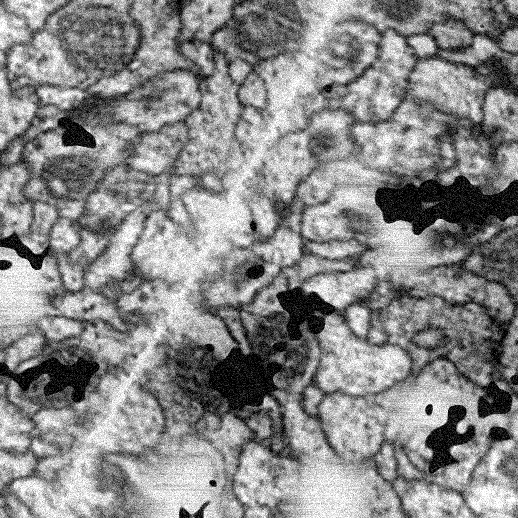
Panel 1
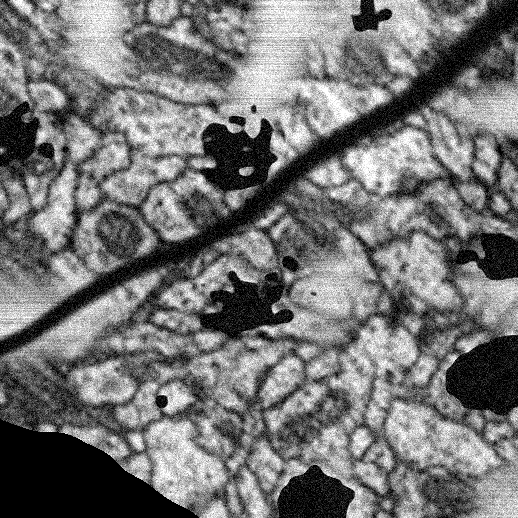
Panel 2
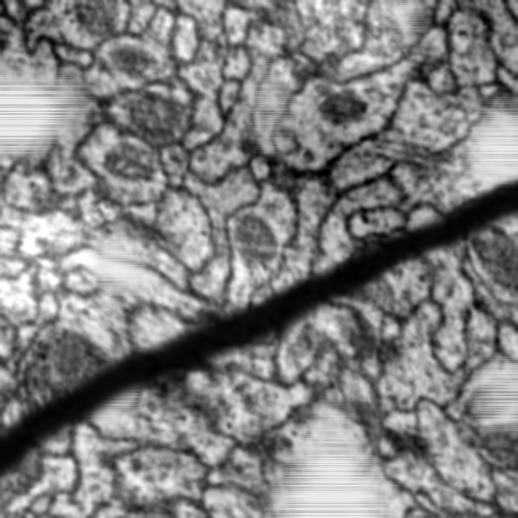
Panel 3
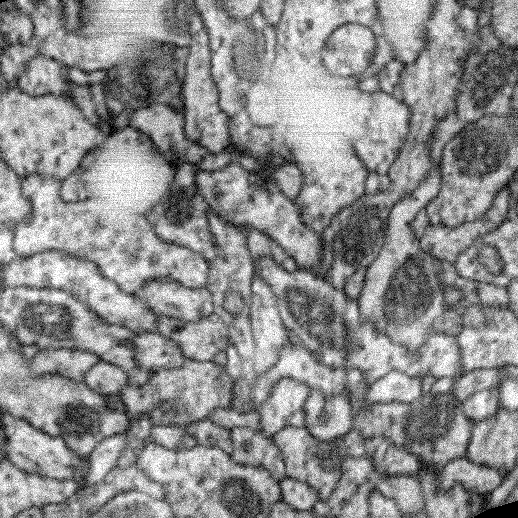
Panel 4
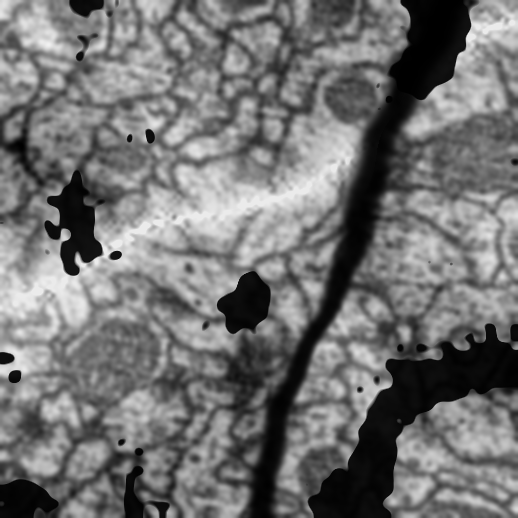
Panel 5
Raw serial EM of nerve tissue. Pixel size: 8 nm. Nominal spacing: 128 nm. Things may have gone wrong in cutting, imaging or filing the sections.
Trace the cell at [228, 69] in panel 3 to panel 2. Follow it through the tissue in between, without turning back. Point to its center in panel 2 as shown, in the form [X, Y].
[174, 397]

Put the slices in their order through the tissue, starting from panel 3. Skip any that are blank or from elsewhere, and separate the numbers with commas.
3, 5, 1, 4, 2

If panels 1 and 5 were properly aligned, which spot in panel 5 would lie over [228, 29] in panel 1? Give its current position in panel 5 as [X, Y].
[199, 2]

